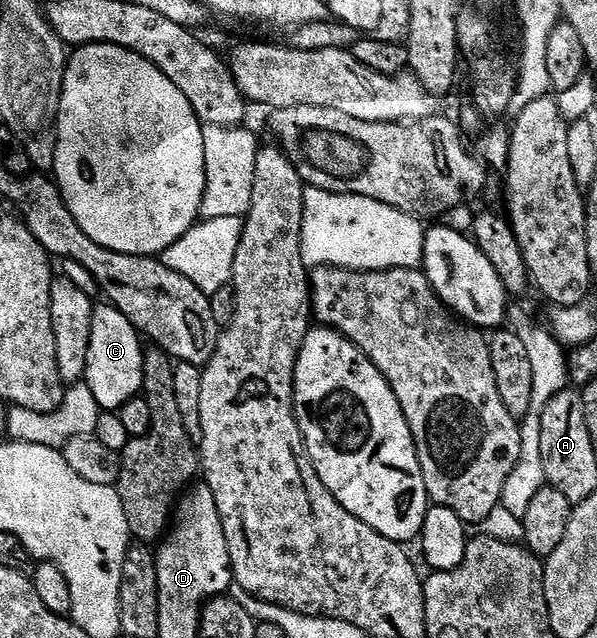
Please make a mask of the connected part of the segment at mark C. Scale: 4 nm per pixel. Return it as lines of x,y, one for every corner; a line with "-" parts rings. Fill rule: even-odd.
111,305
93,306
90,325
90,353
86,357
83,382
94,393
101,412
119,412
126,401
137,398
144,389
144,352
140,332

